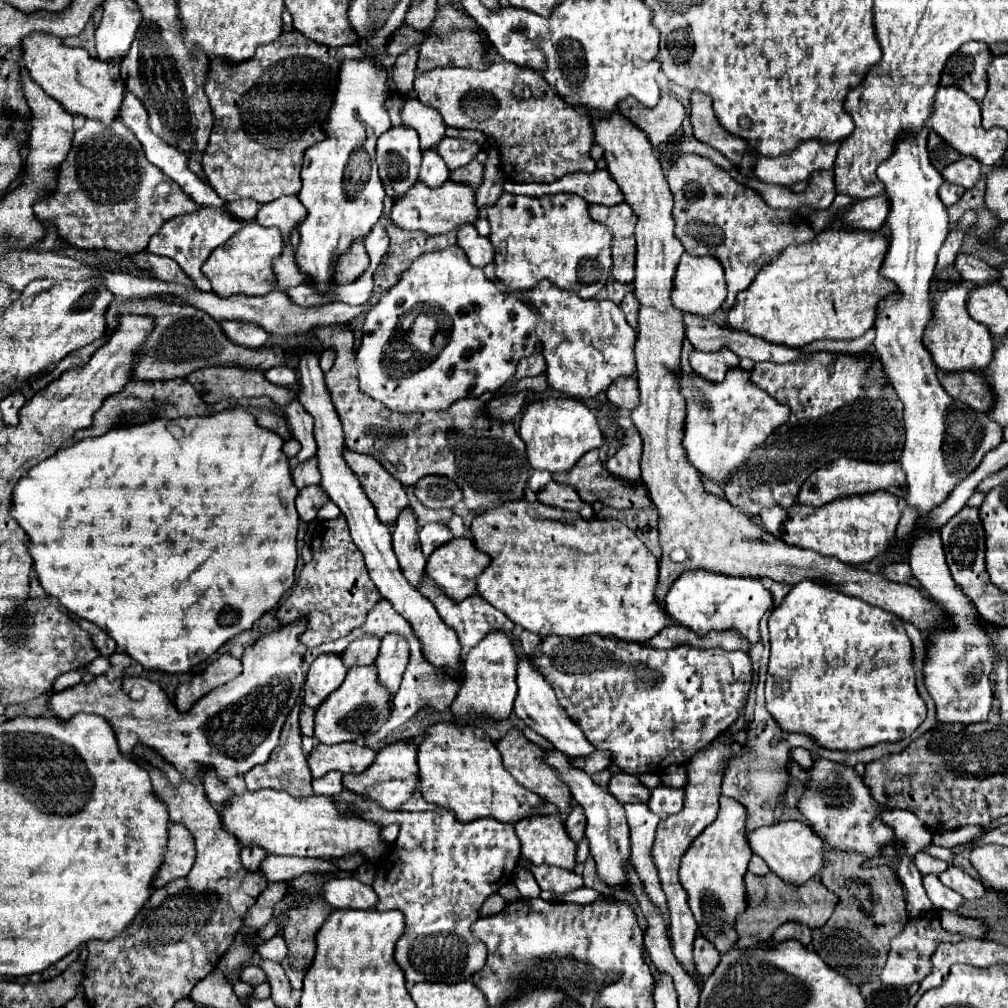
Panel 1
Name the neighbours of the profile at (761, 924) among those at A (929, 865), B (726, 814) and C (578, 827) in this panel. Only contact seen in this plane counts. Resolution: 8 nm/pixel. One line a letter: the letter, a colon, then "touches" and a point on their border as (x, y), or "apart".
A: apart
B: touches (743, 911)
C: apart

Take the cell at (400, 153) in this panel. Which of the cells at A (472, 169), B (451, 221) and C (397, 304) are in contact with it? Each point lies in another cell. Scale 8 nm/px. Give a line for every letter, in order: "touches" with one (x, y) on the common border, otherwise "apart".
A: apart
B: touches (408, 190)
C: apart

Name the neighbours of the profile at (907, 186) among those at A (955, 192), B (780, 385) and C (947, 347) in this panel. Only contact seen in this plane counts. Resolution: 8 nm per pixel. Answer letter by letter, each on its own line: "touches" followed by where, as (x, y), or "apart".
A: touches (939, 195)
B: touches (902, 415)
C: touches (922, 335)

